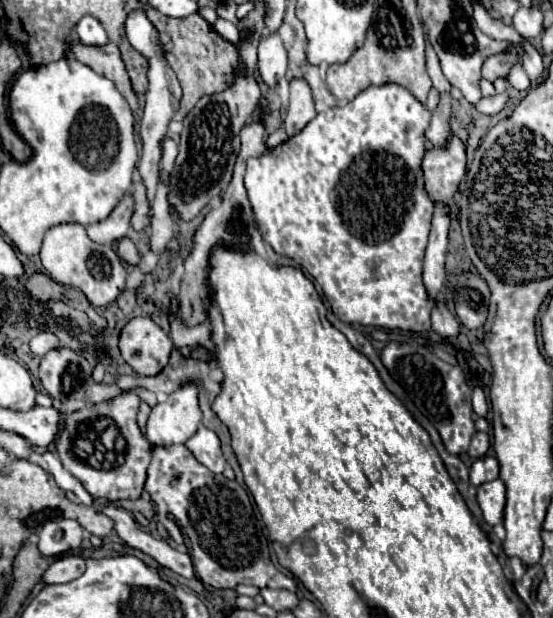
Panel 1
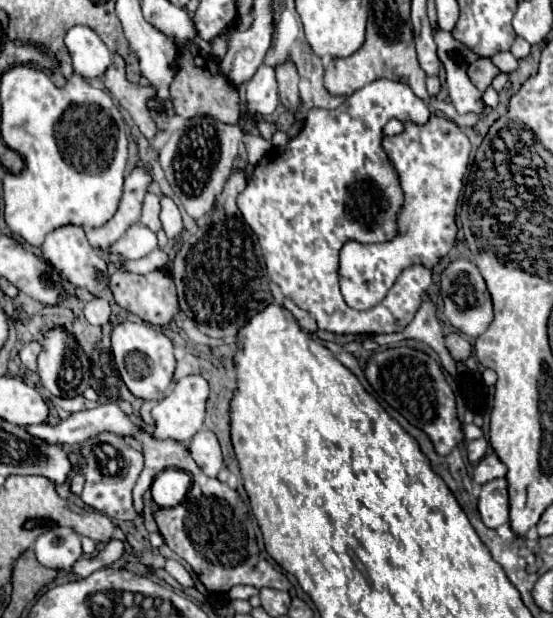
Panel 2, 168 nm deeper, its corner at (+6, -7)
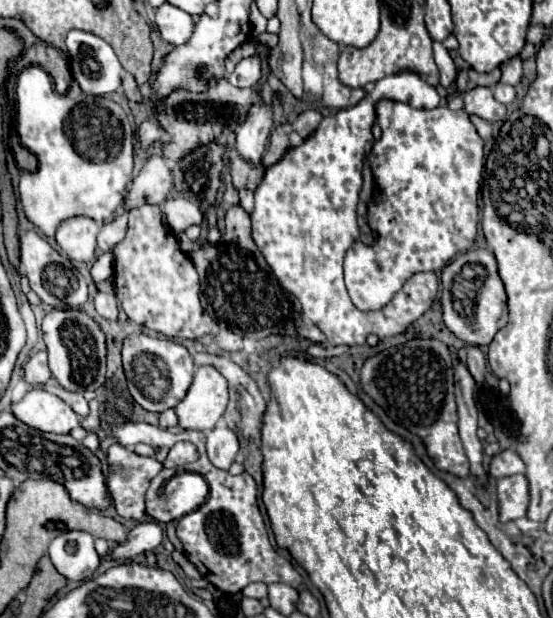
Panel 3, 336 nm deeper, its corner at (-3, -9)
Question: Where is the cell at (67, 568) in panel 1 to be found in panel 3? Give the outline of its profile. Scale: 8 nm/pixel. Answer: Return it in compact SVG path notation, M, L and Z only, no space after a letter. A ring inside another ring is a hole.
M143 521L137 527L133 527L133 531L127 535L125 543L119 543L109 557L113 561L131 561L133 557L145 553L145 551L153 551L157 545L161 545L161 537L163 529L159 527L159 523L155 521Z

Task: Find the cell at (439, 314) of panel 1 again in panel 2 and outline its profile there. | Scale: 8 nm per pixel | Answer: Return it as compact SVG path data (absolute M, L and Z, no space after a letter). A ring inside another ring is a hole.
M450 333L450 335L446 337L446 347L448 347L450 355L452 355L456 361L460 361L460 363L464 363L464 361L472 355L472 345L470 345L464 337L460 337L460 335L456 335L456 333Z

